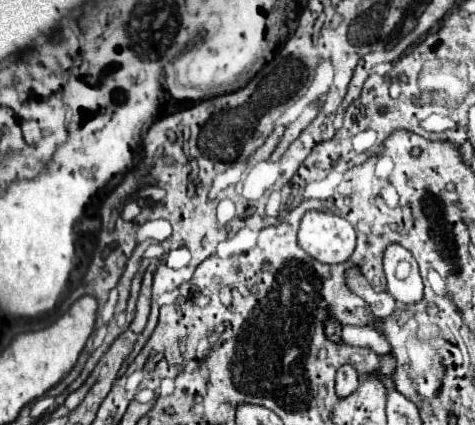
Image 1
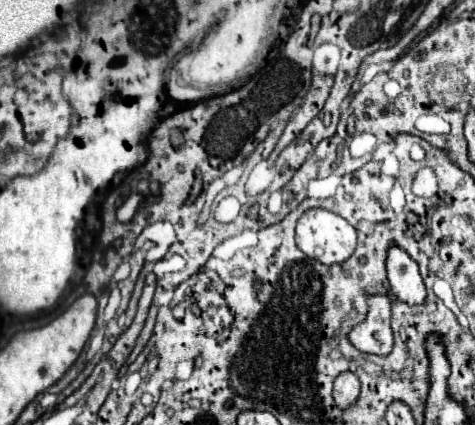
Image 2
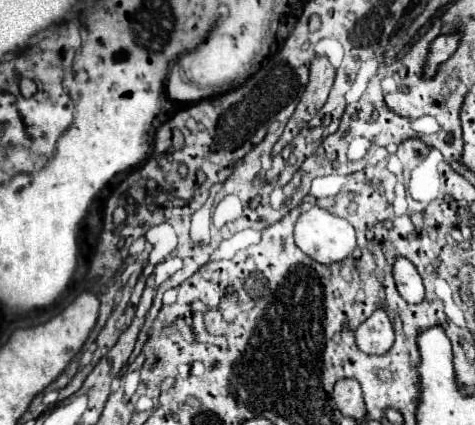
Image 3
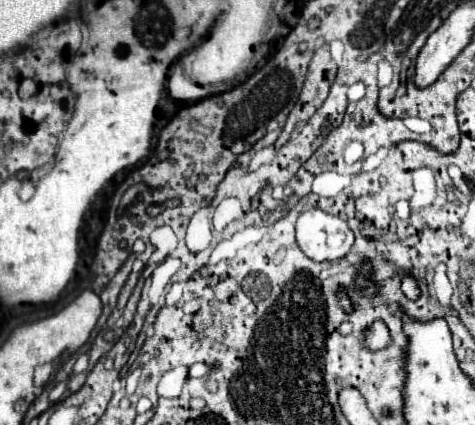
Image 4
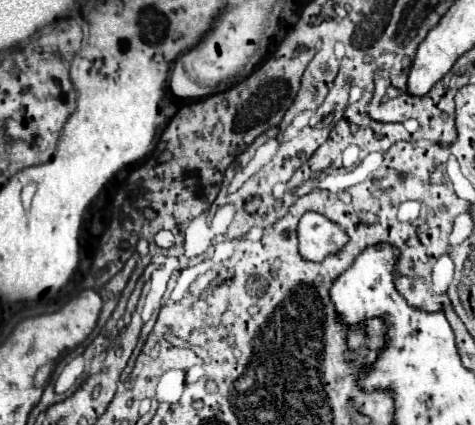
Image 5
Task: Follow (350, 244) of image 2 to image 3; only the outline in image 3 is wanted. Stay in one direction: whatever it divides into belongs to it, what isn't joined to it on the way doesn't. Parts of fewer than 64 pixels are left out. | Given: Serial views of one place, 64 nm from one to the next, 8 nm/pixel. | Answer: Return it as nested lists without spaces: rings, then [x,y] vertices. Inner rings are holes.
[[[318,206],[298,218],[294,238],[296,246],[320,264],[342,262],[356,248],[352,224]]]

